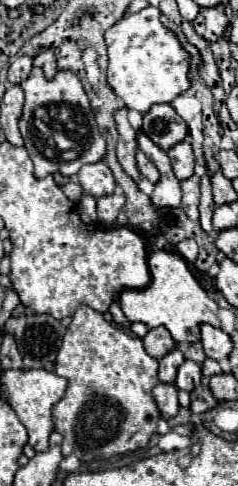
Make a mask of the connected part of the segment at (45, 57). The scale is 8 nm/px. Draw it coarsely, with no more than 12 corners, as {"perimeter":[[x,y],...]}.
{"perimeter":[[49,50],[33,58],[33,66],[45,72],[45,78],[57,74],[57,60]]}

